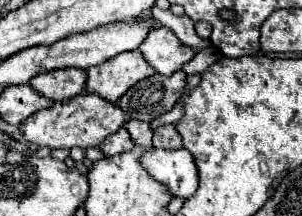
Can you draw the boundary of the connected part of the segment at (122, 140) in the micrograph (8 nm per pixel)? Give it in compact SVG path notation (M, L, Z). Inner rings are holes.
M121 127L115 135L107 137L107 139L99 145L99 149L101 149L101 151L103 151L103 155L107 157L107 155L117 155L117 153L127 151L127 149L131 149L131 145L133 145L133 141L131 141L131 137L129 137L127 129L125 129L125 127Z

